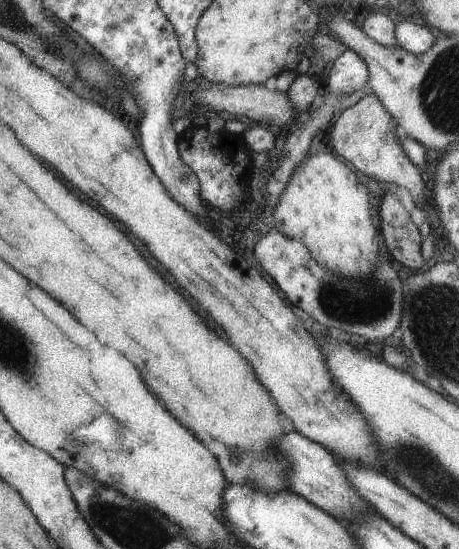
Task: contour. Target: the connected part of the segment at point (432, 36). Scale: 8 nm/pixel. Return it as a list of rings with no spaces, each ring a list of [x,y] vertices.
[[[401,18],[395,24],[395,37],[403,49],[413,55],[421,55],[438,40],[439,34],[427,25]]]

